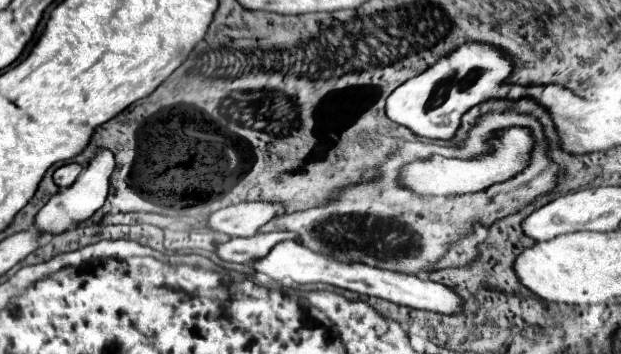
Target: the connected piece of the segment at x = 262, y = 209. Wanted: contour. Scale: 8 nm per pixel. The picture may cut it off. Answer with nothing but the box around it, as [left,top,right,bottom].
[206,201,280,237]

